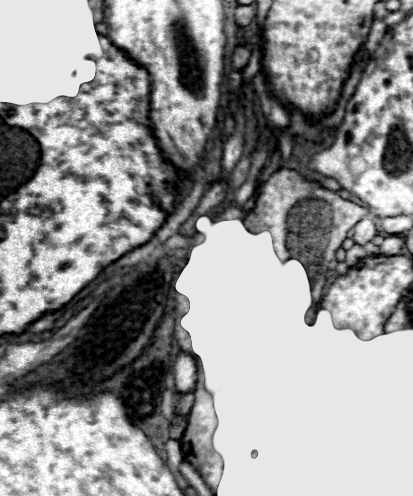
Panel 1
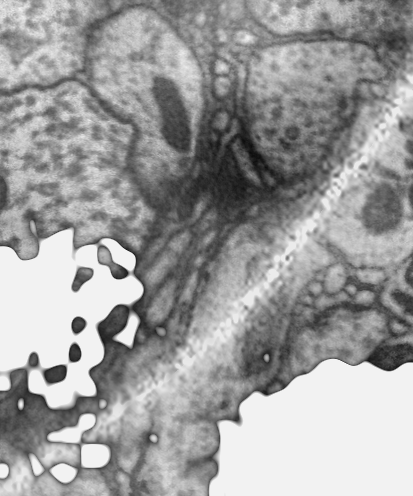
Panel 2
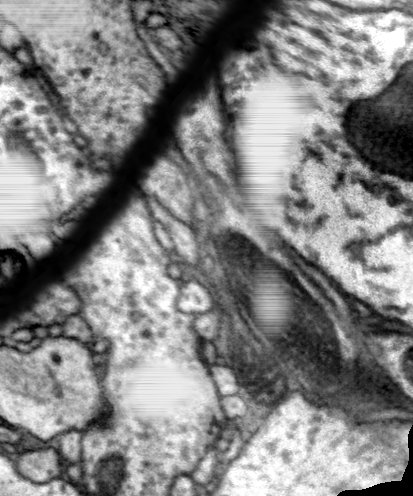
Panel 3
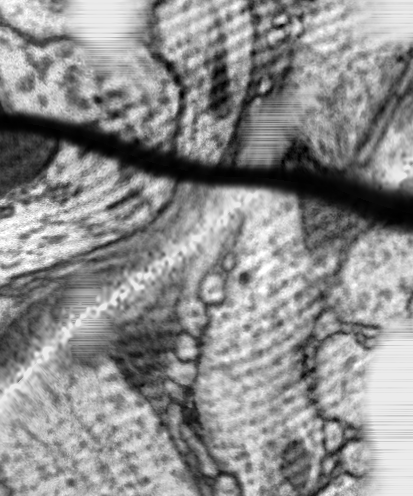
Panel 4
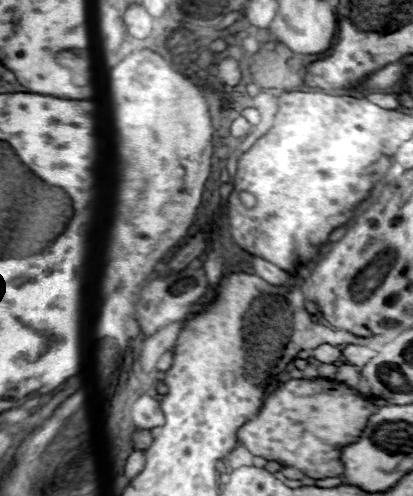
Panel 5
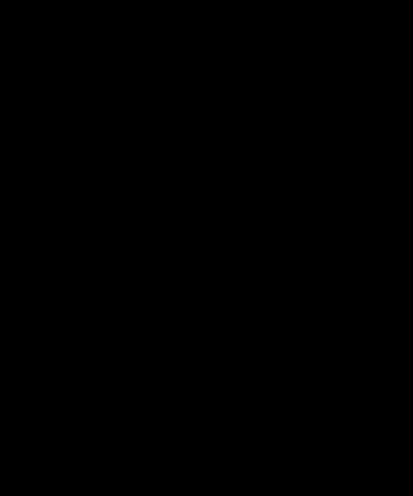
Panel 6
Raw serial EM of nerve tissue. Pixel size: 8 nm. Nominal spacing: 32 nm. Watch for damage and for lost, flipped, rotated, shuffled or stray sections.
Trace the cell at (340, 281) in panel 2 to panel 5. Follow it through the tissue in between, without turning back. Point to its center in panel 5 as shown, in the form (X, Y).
(327, 353)

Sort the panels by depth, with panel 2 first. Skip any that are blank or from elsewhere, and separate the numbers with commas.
2, 1, 4, 3, 5

